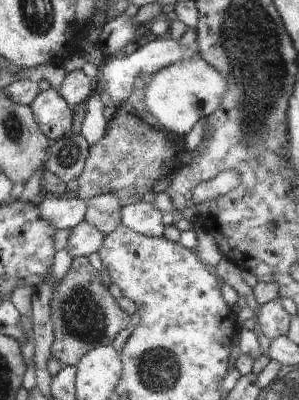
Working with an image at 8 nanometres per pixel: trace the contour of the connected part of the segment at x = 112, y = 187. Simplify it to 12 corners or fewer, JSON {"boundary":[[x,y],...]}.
{"boundary":[[146,80],[89,145],[78,196],[140,202],[171,176],[178,135],[145,103]]}

